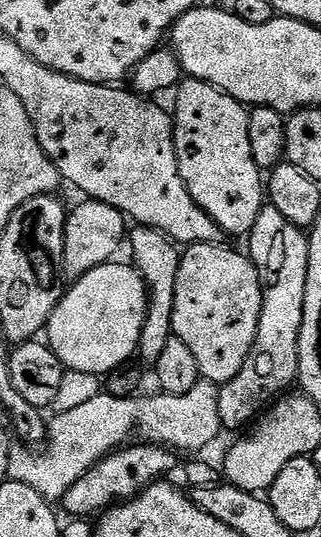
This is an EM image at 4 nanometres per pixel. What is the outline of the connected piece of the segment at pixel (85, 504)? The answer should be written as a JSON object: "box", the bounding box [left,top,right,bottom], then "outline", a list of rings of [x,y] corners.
{"box":[63,444,178,519],"outline":[[[129,444],[114,450],[112,454],[108,454],[106,458],[95,463],[83,477],[75,480],[71,488],[67,488],[63,507],[65,506],[69,516],[88,519],[104,511],[110,504],[120,504],[128,499],[136,498],[150,482],[164,479],[176,468],[178,455],[170,447],[156,444],[133,445]]]}

